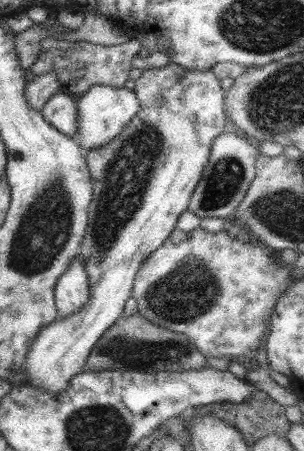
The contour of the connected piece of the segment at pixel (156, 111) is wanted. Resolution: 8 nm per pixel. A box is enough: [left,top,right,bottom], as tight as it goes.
[22,62,226,396]

